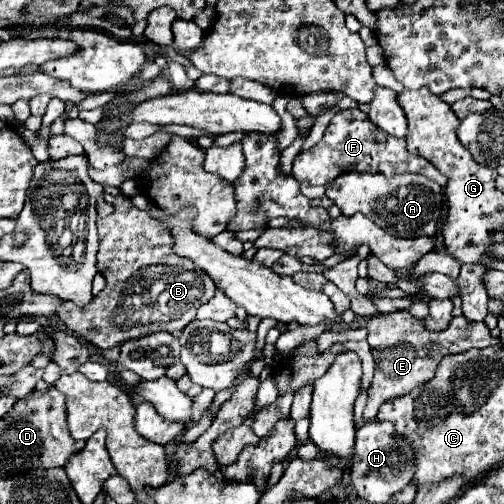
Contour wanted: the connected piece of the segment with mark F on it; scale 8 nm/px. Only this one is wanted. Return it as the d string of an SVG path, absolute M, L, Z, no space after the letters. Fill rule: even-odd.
M359 108L343 110L335 114L325 130L323 140L311 150L301 152L293 162L293 176L295 180L299 180L299 184L325 186L343 172L369 172L369 174L385 174L385 176L413 172L413 174L423 174L441 186L447 184L447 178L429 160L407 152L405 138L389 136L387 132L371 124L371 120L367 120L367 114L363 114Z

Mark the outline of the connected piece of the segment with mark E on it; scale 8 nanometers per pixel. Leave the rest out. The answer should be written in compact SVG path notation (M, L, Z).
M409 310L373 316L367 322L367 332L369 332L367 342L369 342L371 352L375 356L377 370L375 370L375 378L371 382L371 388L367 390L369 402L367 402L365 412L363 412L365 420L373 420L383 402L389 402L397 396L403 396L403 394L411 392L413 388L429 382L435 376L437 366L443 360L443 356L465 352L471 348L487 348L491 344L501 342L499 338L493 338L493 342L491 342L489 328L483 322L469 326L465 316L453 318L451 326L443 332L431 332L425 328L425 322L415 318L413 314L409 314Z

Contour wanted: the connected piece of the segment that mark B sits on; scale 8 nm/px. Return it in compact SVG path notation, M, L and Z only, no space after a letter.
M104 194L103 198L113 204L113 214L97 220L97 268L105 276L107 286L87 308L75 308L75 304L63 302L57 316L73 334L101 350L151 332L181 332L195 320L197 308L215 296L213 280L191 260L175 256L175 252L171 252L171 236L167 236L145 210L135 208L127 196Z

